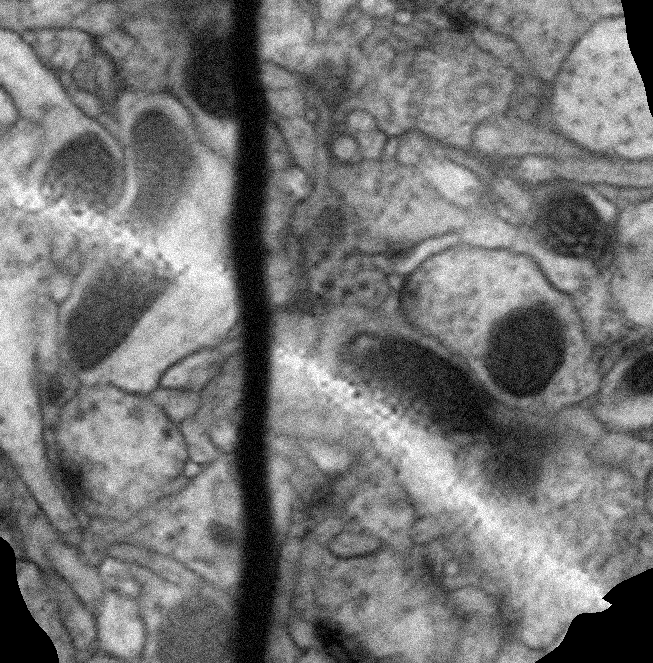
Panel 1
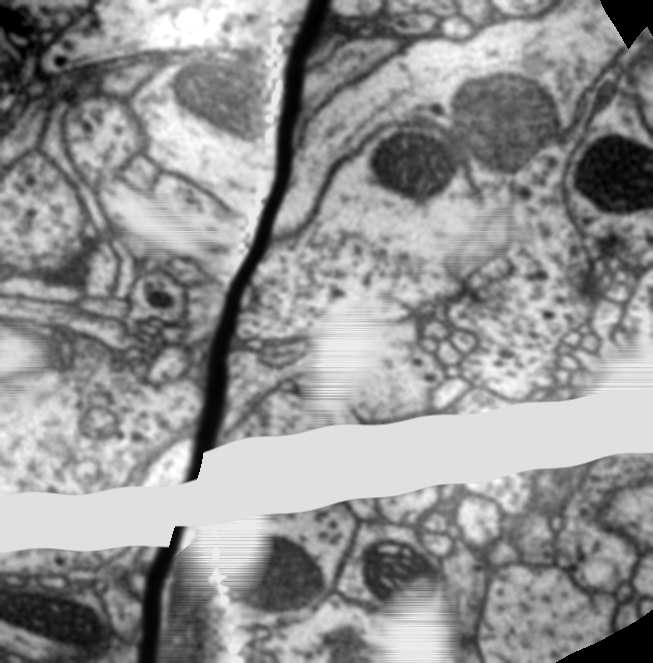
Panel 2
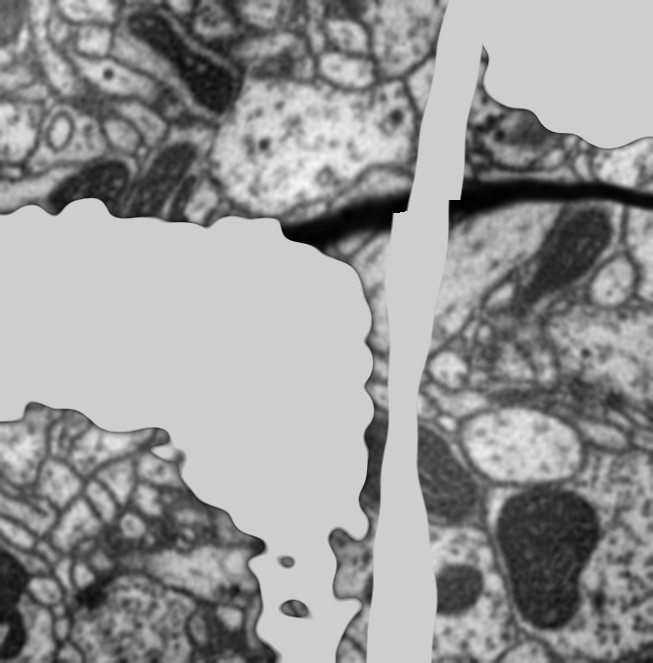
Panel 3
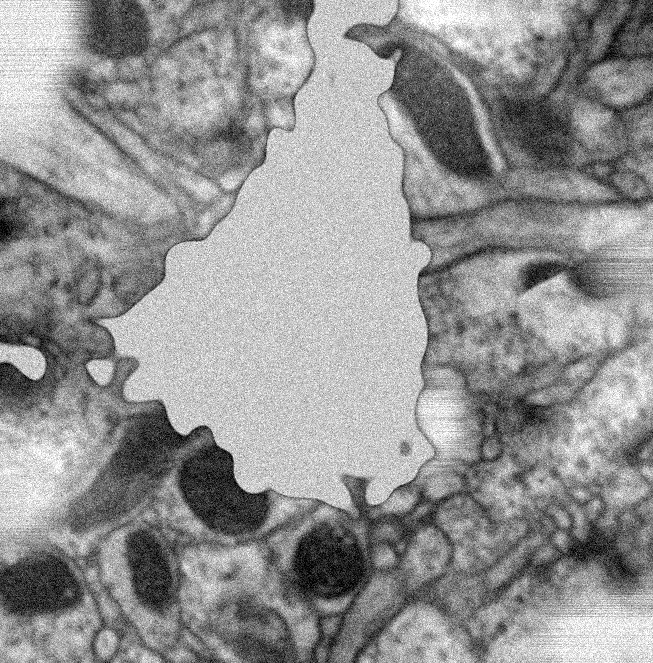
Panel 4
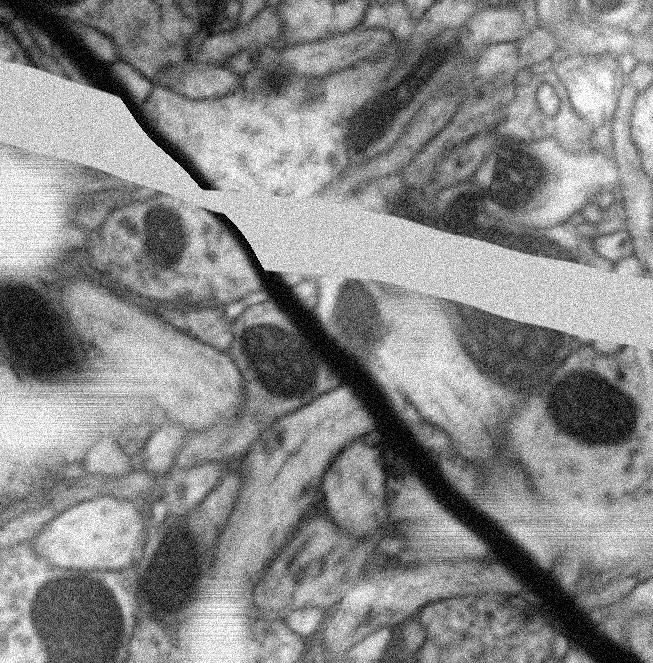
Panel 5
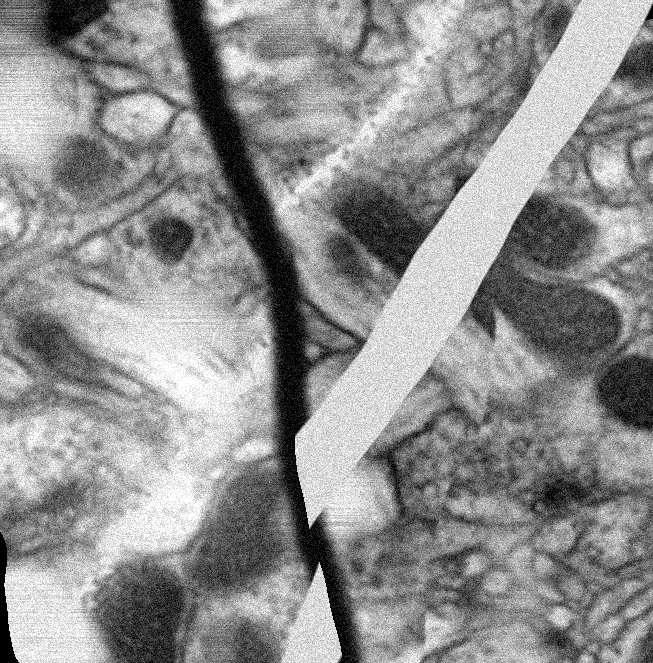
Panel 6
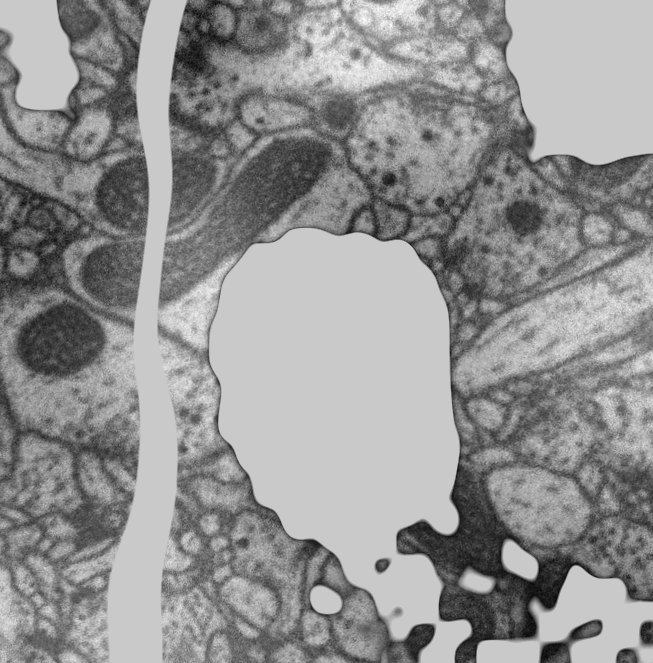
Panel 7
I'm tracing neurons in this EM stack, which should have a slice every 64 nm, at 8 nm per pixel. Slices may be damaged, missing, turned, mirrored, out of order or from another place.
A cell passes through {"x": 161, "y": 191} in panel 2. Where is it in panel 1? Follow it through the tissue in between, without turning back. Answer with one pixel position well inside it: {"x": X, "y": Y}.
{"x": 191, "y": 373}

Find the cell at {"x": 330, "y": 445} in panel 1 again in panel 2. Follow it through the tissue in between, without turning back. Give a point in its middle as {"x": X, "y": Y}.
{"x": 170, "y": 364}

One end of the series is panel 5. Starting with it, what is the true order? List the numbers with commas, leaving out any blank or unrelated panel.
5, 3, 6, 7, 1, 4, 2

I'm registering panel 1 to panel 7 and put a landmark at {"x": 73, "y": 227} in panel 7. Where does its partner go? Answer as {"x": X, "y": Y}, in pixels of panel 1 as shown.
{"x": 100, "y": 110}

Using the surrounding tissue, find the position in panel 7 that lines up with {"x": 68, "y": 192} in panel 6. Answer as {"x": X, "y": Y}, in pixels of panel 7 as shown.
{"x": 628, "y": 175}

